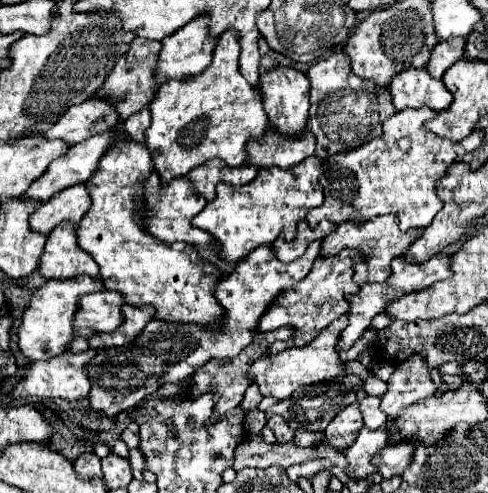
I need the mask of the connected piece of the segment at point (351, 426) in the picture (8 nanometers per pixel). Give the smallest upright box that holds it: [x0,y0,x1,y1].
[324,400,362,450]

